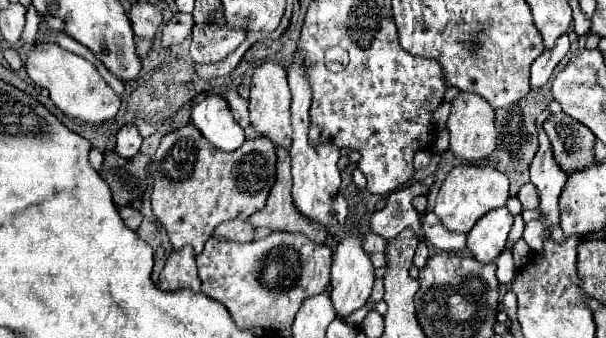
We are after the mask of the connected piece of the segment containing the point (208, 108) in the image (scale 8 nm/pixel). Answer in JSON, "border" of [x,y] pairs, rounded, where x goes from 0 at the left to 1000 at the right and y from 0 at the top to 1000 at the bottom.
{"border":[[[360,278],[340,284],[333,302],[317,314],[317,367],[366,450],[383,450],[406,414],[403,385],[383,349],[376,302]]]}

